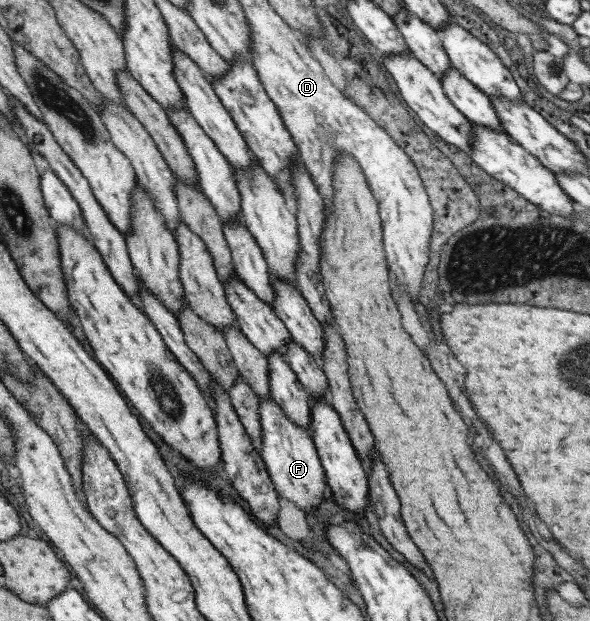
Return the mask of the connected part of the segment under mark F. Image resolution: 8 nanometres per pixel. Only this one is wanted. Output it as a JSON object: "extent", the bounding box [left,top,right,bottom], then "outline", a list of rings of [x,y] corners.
{"extent":[259,398,328,514],"outline":[[[272,398],[259,399],[259,414],[262,428],[261,456],[278,497],[284,496],[296,502],[306,514],[314,511],[314,507],[318,507],[327,495],[328,485],[322,480],[324,468],[314,445],[312,431],[296,425]]]}

